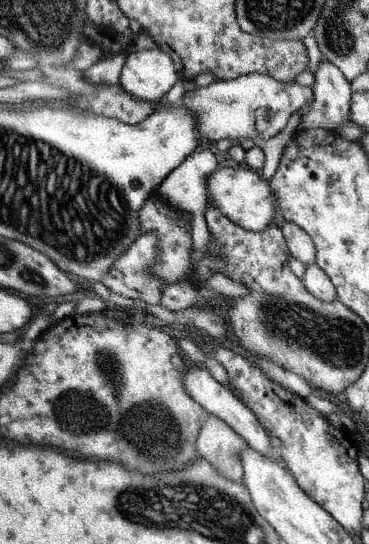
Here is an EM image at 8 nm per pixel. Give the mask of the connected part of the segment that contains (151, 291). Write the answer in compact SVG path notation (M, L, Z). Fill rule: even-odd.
M153 232L138 235L131 245L110 265L108 272L100 282L112 292L123 296L141 300L143 303L158 304L160 302L163 282L149 271L149 267L157 258L157 236Z

